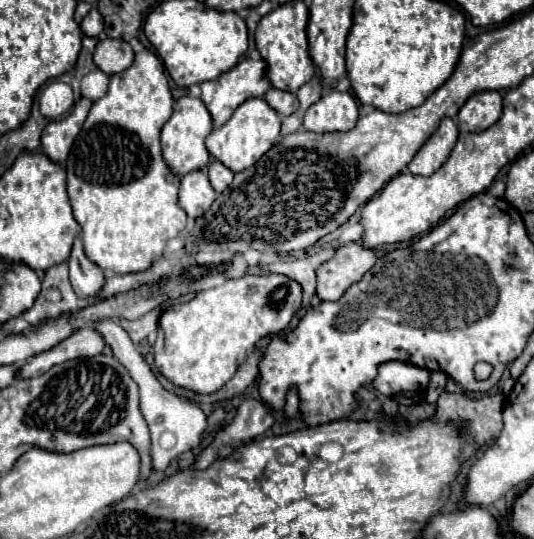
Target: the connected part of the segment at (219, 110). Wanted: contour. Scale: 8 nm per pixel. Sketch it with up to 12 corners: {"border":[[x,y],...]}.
{"border":[[243,58],[201,84],[201,100],[219,128],[239,104],[263,96],[265,60]]}

